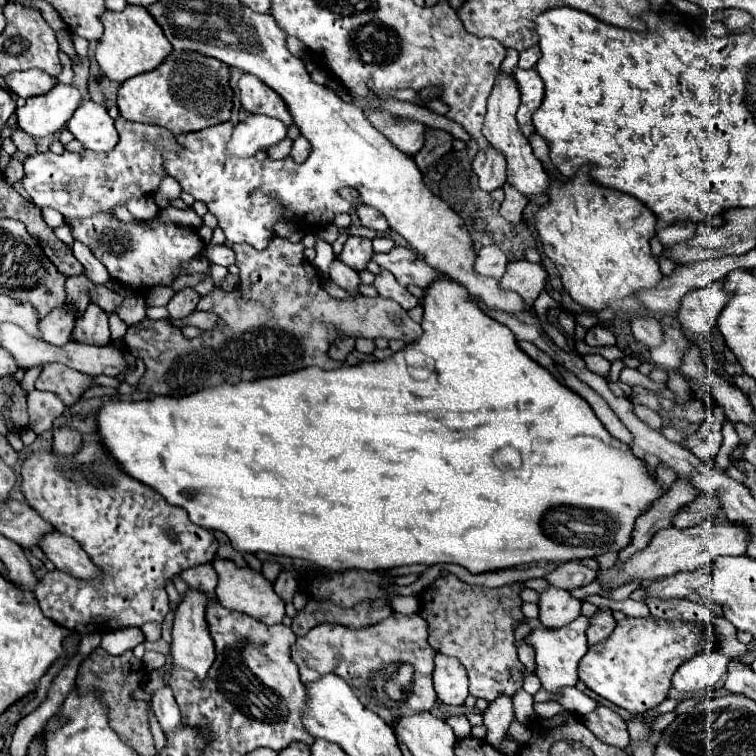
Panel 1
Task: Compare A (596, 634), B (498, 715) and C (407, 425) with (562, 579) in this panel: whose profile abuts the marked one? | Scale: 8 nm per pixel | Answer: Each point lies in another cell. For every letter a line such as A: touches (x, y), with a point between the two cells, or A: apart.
A: apart
B: apart
C: touches (569, 561)

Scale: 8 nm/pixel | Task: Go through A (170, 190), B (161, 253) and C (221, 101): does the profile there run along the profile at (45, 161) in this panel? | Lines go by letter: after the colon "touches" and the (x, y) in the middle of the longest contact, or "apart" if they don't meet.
A: touches (160, 183)
B: touches (89, 217)
C: touches (148, 123)

